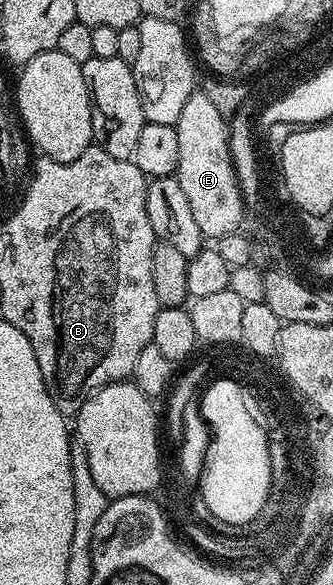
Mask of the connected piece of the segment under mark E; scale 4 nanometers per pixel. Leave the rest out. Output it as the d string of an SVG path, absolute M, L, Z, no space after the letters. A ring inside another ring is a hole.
M195 92L187 100L177 121L179 136L179 164L176 178L183 187L195 224L199 224L206 239L216 240L238 233L241 220L246 217L246 207L241 195L240 180L230 150L230 123L226 115L212 103L205 92Z

